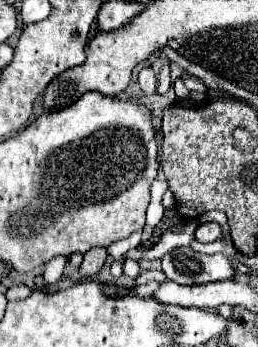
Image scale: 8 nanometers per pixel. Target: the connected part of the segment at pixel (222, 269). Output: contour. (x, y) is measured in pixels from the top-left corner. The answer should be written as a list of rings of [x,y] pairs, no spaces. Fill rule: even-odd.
[[[214,210],[213,221],[222,226],[226,251],[204,255],[192,251],[190,247],[178,247],[166,253],[162,257],[162,271],[170,281],[180,285],[204,285],[234,279],[236,267],[232,263],[232,253],[236,249],[232,245],[227,217],[221,211]]]

